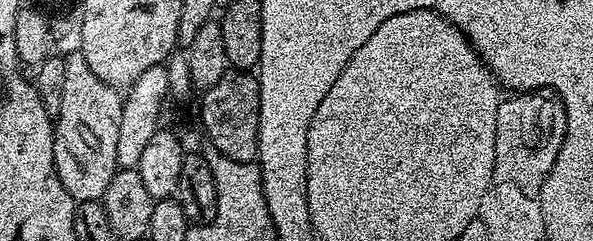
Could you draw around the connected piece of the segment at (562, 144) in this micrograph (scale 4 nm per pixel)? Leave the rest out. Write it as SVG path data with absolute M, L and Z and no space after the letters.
M542 88L540 90L524 91L529 100L521 100L521 112L523 120L521 120L521 150L515 148L513 152L513 164L509 160L509 152L501 158L497 158L497 174L501 174L501 178L509 178L509 182L513 182L513 186L517 186L517 190L523 194L537 198L534 190L541 190L543 184L548 180L551 168L556 165L559 152L566 149L567 135L569 132L569 111L566 110L563 100L559 95L551 89Z

